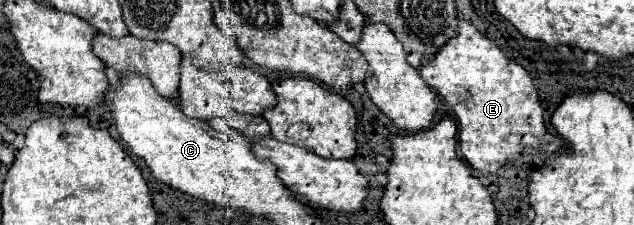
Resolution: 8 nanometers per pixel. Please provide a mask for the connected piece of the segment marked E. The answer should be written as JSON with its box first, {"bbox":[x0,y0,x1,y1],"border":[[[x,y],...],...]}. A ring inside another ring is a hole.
{"bbox":[420,16,566,172],"border":[[[458,16],[456,36],[426,62],[420,74],[450,104],[458,122],[460,150],[472,168],[496,172],[506,162],[514,162],[514,154],[520,154],[522,148],[540,148],[550,154],[566,148],[564,140],[550,136],[544,126],[538,92],[530,74],[506,58],[494,40],[482,34],[470,20]]]}

